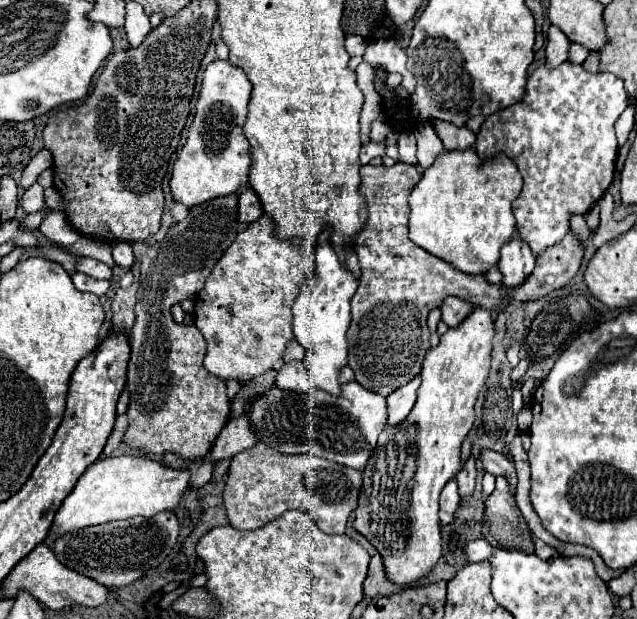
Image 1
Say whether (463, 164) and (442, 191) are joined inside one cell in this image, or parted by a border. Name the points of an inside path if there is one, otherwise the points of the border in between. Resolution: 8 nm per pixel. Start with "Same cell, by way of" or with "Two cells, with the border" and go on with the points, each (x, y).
Same cell, by way of (454, 177)

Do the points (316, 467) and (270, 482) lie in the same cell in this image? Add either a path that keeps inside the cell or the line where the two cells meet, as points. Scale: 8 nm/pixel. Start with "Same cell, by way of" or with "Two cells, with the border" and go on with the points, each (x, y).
Same cell, by way of (294, 469)

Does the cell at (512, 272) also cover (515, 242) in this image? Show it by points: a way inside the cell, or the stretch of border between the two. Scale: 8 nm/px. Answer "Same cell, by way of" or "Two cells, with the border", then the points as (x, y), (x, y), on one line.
Same cell, by way of (513, 264)

